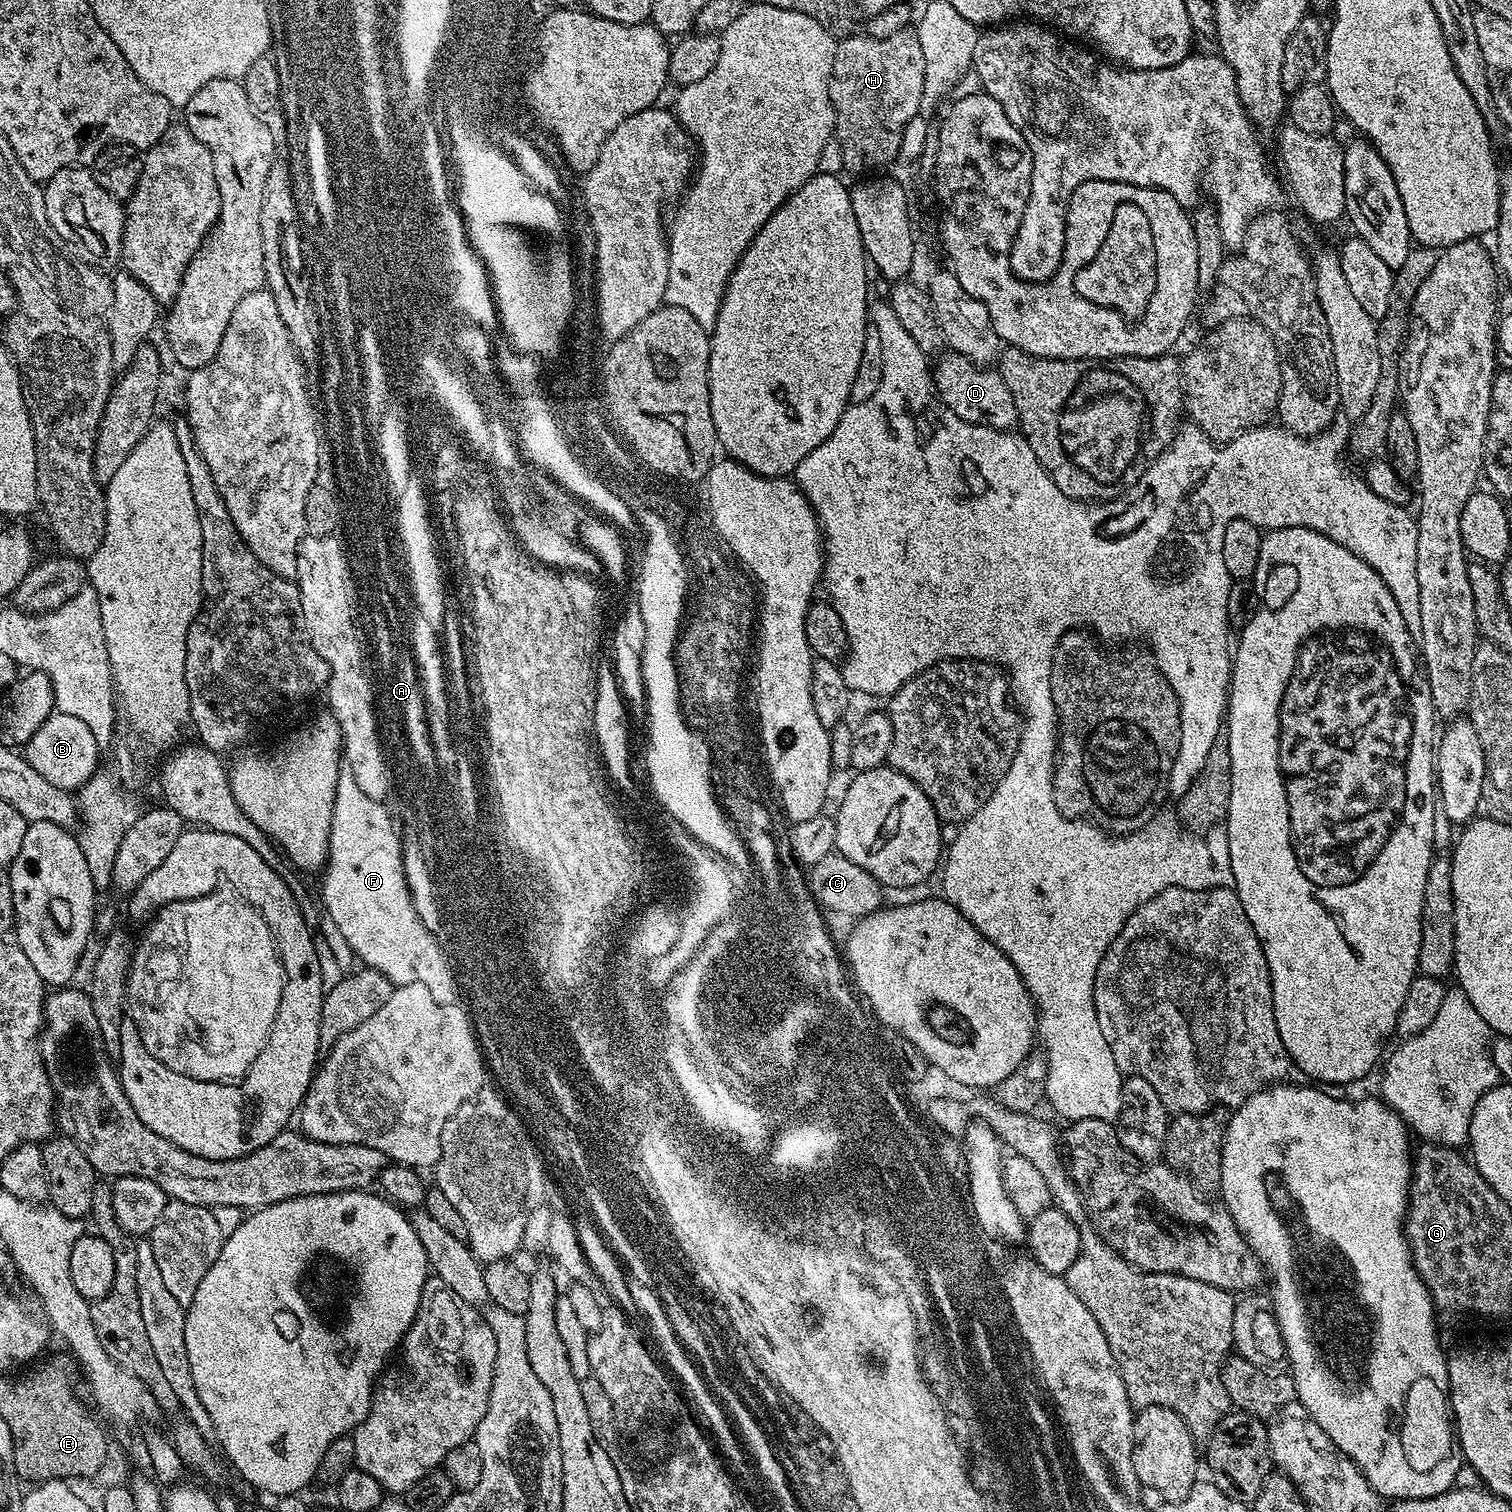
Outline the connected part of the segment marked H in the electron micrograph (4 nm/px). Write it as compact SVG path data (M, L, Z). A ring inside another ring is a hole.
M911 27L902 29L898 34L890 34L890 38L853 34L837 43L830 76L830 100L835 110L834 136L841 147L843 166L847 173L864 172L858 174L861 175L877 171L874 169L890 163L897 156L904 128L921 113L924 85L925 59L922 58L922 46L918 46L918 38Z

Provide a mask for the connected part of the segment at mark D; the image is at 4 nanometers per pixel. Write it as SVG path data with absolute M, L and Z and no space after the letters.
M951 350L944 353L946 354L937 362L936 369L933 367L930 372L940 403L958 414L958 418L971 424L1005 430L1015 429L1018 424L1018 410L1014 406L1014 394L1010 394L1006 382L1002 382L999 371L978 365L970 358L959 356Z

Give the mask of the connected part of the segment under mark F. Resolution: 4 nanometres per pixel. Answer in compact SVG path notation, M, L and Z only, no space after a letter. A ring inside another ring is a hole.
M341 753L328 839L328 862L322 869L324 881L320 884L324 908L332 919L329 920L331 927L342 930L361 965L396 980L424 980L440 996L449 997L450 986L439 985L444 977L444 962L439 958L430 932L418 918L408 879L404 877L407 867L402 846L403 819L360 787L354 771L350 772L348 768L348 759Z

